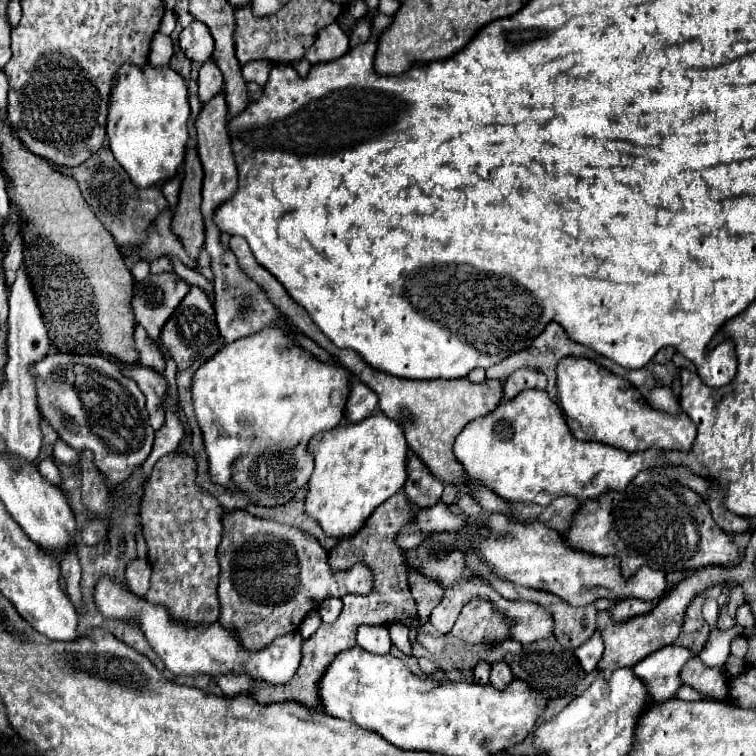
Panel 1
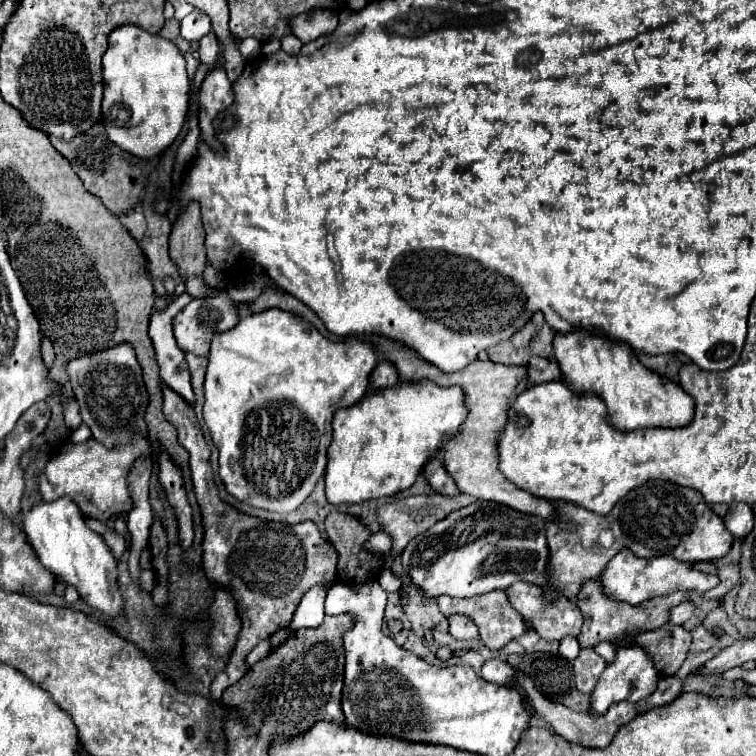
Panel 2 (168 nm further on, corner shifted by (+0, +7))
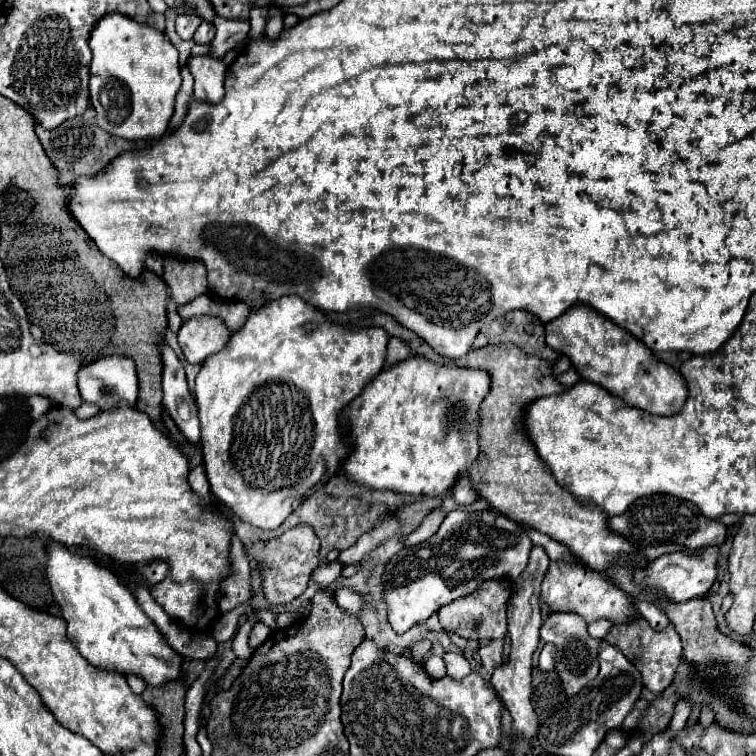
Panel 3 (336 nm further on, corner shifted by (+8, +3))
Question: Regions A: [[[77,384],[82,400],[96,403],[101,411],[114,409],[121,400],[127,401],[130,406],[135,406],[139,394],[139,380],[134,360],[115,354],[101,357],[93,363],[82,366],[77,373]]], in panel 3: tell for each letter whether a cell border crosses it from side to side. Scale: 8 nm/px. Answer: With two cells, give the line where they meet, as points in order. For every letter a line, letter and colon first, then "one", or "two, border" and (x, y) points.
A: one

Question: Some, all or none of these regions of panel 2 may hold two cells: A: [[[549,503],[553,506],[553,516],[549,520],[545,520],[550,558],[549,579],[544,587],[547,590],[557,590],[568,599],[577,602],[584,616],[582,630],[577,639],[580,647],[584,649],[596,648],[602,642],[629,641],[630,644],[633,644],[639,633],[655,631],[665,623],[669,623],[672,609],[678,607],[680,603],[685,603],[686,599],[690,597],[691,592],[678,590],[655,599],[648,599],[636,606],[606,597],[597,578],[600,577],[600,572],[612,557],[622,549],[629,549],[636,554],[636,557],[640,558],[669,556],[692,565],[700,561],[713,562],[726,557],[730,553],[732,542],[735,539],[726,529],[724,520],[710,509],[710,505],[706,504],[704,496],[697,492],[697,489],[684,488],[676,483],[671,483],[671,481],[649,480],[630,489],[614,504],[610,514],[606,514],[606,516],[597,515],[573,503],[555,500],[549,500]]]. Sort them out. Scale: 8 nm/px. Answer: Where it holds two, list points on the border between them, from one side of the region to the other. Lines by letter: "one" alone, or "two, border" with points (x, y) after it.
A: two, border (596, 580), (593, 578), (587, 580), (579, 588), (576, 600)

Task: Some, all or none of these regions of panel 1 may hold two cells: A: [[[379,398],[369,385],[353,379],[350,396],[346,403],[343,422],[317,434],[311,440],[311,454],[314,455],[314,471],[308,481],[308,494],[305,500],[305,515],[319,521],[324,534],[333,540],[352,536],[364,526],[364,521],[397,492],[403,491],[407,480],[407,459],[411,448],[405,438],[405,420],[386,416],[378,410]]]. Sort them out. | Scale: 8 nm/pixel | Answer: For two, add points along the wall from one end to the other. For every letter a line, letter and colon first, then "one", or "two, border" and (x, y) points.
A: two, border (377, 410), (356, 422), (344, 420)

